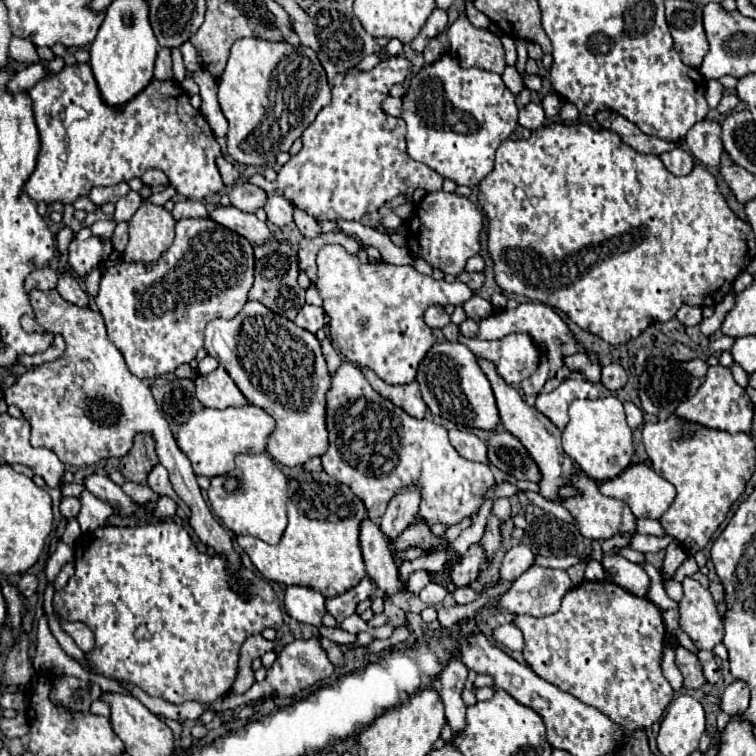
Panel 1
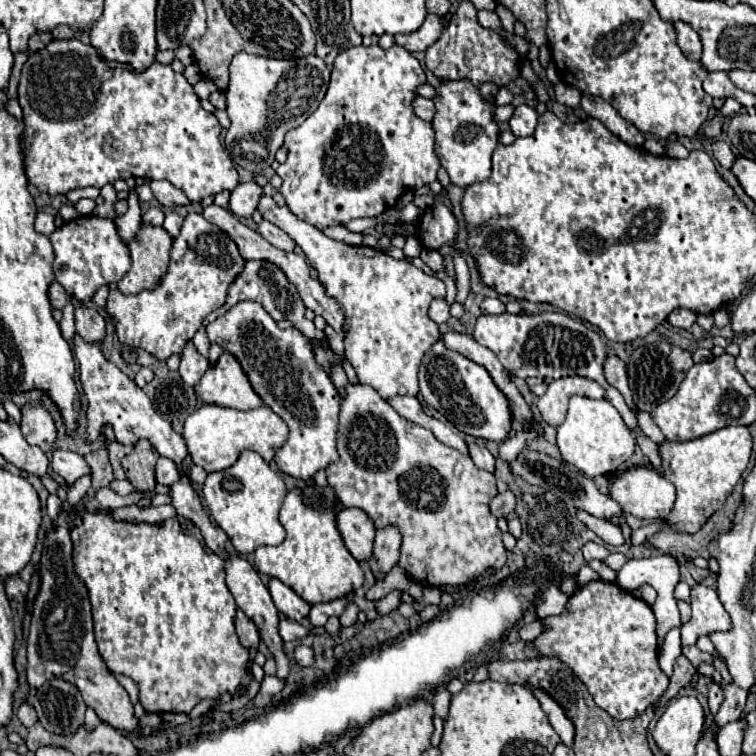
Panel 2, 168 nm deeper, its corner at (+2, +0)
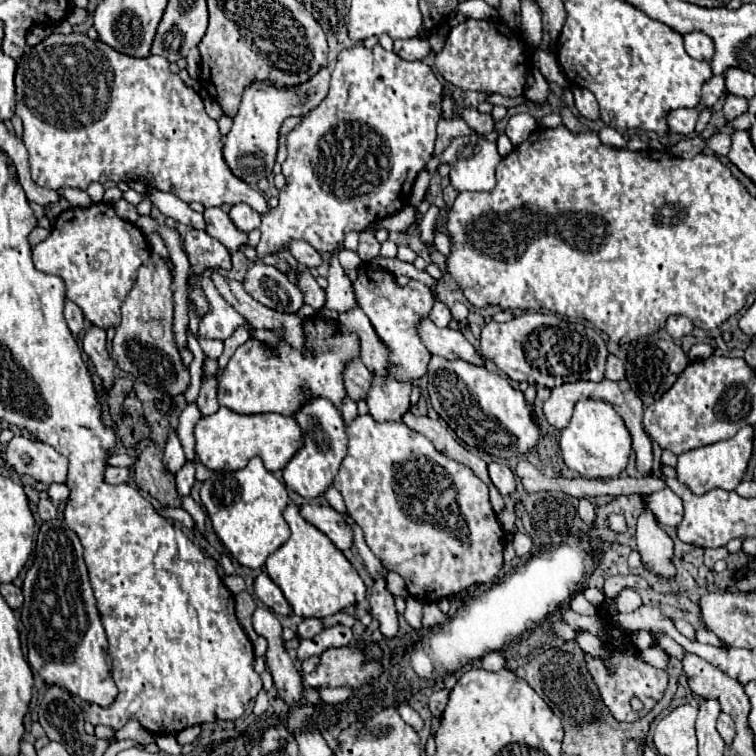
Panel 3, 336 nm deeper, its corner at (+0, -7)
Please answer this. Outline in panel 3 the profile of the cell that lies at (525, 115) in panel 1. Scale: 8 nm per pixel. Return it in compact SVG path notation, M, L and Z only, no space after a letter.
M517 113L509 119L505 135L511 139L511 143L517 147L519 143L523 143L533 131L537 129L537 121L529 115L529 113Z

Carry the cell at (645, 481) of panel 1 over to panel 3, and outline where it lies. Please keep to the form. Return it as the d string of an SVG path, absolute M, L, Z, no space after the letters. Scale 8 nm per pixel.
M669 487L647 495L647 507L651 507L651 513L663 525L677 527L683 519L683 503Z

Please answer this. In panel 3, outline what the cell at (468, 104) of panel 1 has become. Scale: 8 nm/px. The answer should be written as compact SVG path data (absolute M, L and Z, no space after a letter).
M471 133L471 135L461 135L461 137L455 137L449 147L441 153L441 155L432 156L427 164L427 169L422 171L417 176L409 203L416 208L419 207L424 200L424 195L429 186L429 182L432 178L433 169L437 169L441 163L447 163L451 167L451 173L449 173L449 179L451 179L451 185L457 189L457 191L491 191L495 187L495 167L497 163L501 161L499 153L497 153L497 143L493 141L487 141L485 137L477 135L477 133Z

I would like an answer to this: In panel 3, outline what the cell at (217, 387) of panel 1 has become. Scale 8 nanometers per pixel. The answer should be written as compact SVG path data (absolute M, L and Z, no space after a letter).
M317 317L305 321L303 327L309 337L309 345L303 351L287 345L281 337L281 331L275 331L281 341L273 349L265 347L265 343L253 337L247 343L243 343L233 353L221 375L219 405L245 415L255 413L293 415L307 399L325 397L335 407L341 407L341 401L345 397L341 373L345 363L359 355L357 337L341 335L337 325L327 325Z

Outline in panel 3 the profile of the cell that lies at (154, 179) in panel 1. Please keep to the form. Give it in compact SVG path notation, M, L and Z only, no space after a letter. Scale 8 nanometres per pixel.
M149 189L147 191L151 203L167 217L185 223L185 225L193 225L195 229L205 229L205 221L201 213L195 213L185 201L181 201L177 195L173 193L165 193L159 189Z

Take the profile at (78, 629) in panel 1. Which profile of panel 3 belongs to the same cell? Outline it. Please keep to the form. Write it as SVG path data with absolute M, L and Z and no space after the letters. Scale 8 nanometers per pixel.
M129 721L121 731L117 731L111 738L112 742L125 739L132 739L137 743L151 743L151 741L155 741L155 737L149 735L149 733L145 733L143 727L137 721Z

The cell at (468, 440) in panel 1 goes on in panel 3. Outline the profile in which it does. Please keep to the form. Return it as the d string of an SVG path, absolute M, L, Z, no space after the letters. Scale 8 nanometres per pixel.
M491 461L489 463L489 477L491 477L491 483L501 491L501 495L515 491L515 477L505 463Z

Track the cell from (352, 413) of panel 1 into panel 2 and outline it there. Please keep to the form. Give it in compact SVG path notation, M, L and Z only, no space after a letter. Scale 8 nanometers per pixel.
M347 386L347 396L341 400L337 450L339 462L325 470L329 486L343 506L357 506L367 512L375 528L397 526L403 536L399 566L411 580L421 586L469 584L487 568L503 568L507 550L501 542L497 518L489 512L489 502L497 494L495 476L477 468L469 456L441 444L427 428L401 418L371 386Z

